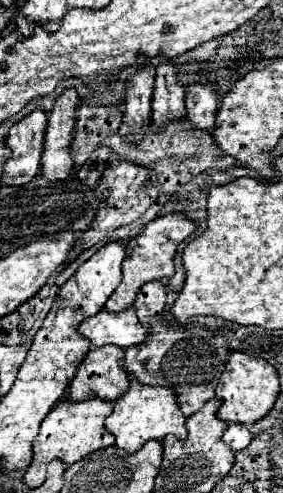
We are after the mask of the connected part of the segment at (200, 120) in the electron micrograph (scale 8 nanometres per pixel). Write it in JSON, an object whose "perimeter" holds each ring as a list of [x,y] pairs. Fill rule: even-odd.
{"perimeter":[[[191,84],[185,96],[189,120],[203,130],[213,130],[213,116],[217,110],[217,94],[209,84]]]}

